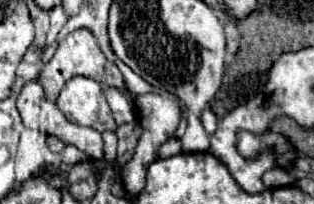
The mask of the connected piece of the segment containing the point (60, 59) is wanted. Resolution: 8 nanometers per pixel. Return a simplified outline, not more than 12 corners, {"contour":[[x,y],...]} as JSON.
{"contour":[[87,28],[59,42],[39,84],[55,100],[75,74],[125,86]]}

